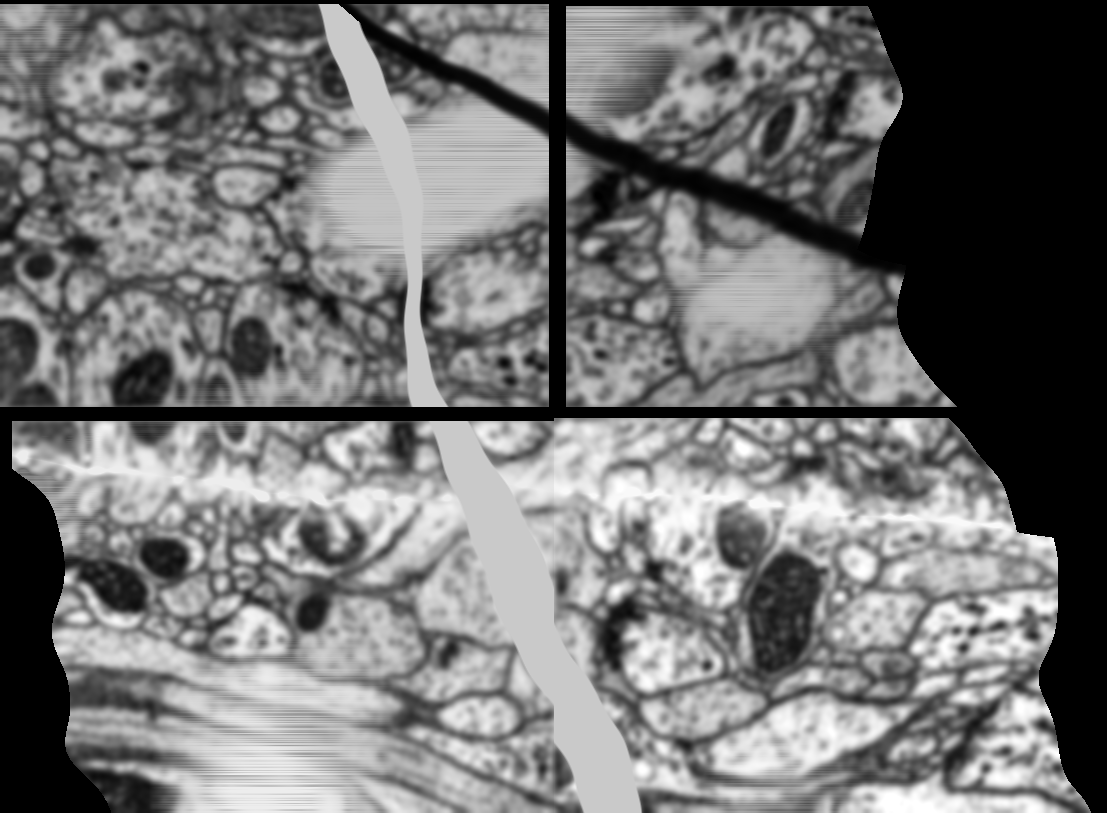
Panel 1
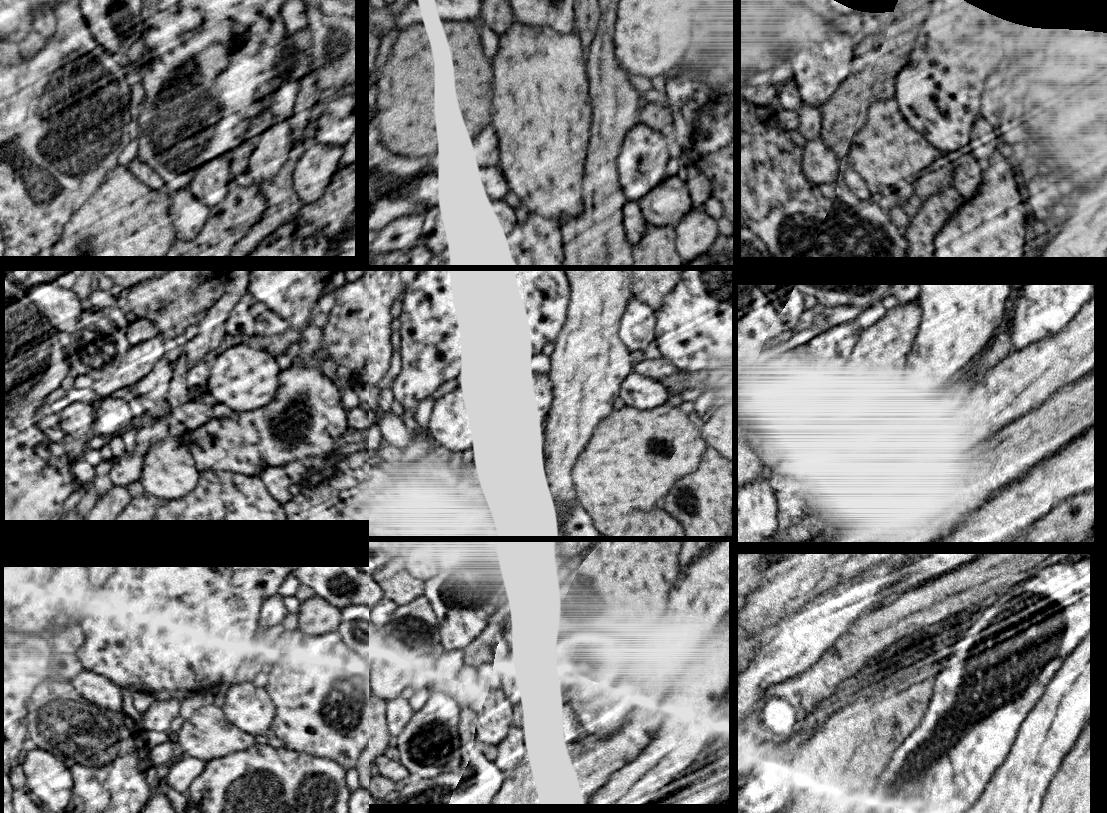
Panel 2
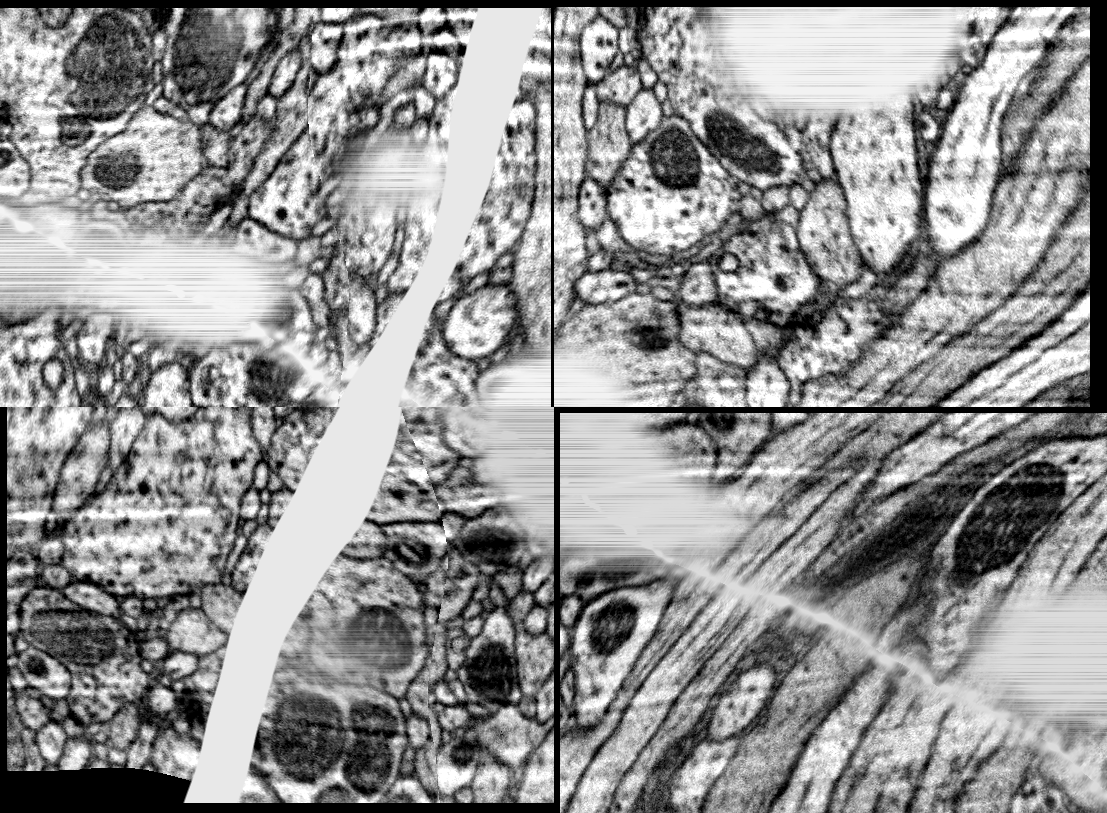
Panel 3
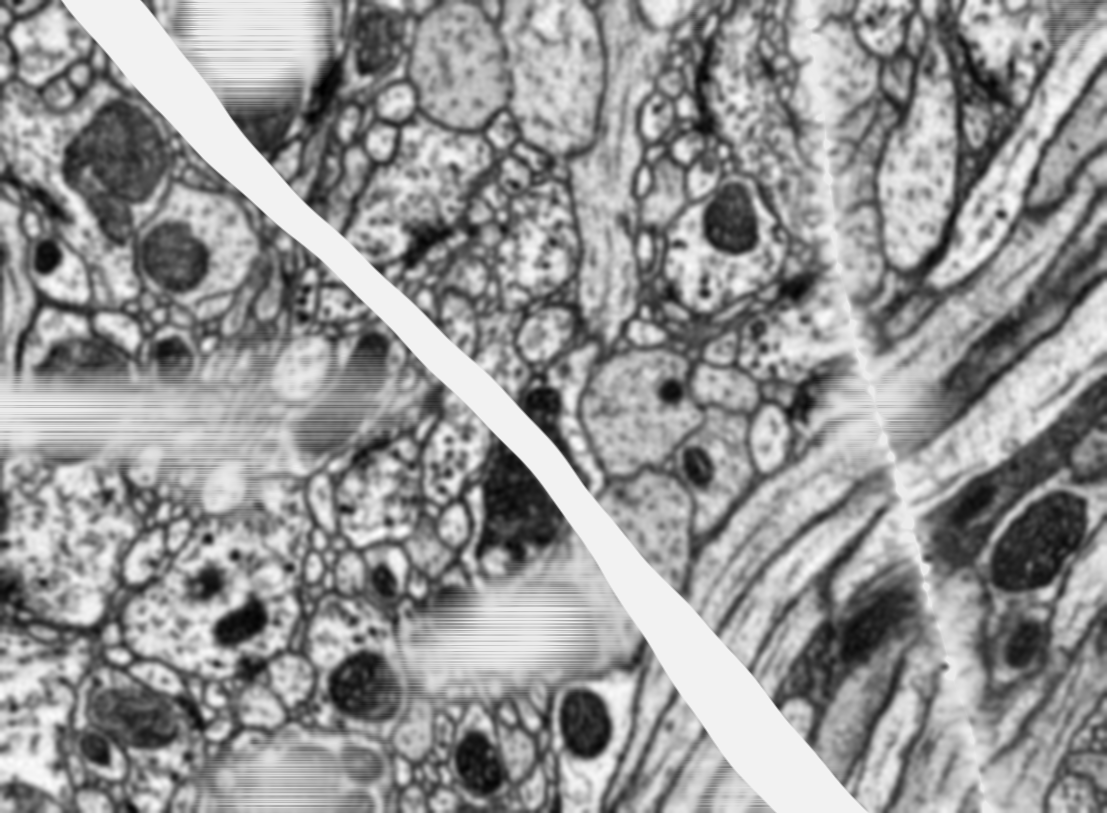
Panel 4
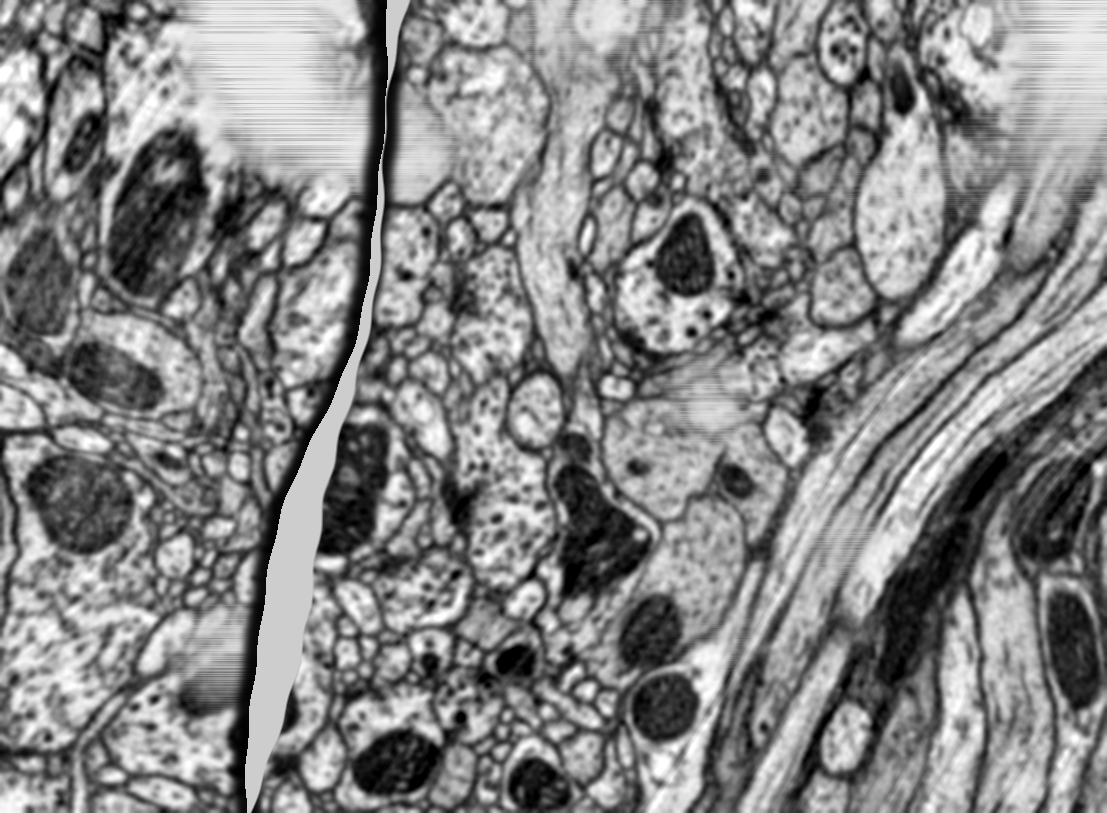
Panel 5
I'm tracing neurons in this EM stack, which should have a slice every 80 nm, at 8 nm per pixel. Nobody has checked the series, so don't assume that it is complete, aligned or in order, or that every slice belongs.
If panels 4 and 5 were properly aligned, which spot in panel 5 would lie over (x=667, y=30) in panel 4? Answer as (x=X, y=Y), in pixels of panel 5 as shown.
(x=612, y=63)

